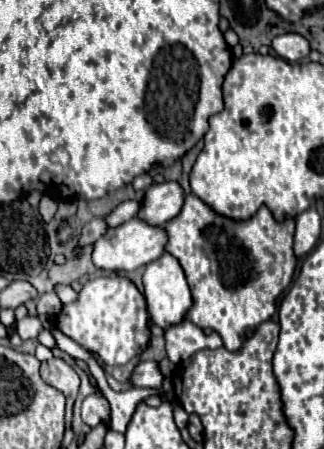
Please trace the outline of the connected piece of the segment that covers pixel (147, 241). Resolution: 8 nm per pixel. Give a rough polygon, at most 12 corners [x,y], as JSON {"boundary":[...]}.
{"boundary":[[140,218],[108,230],[92,260],[132,272],[166,252],[166,230]]}

